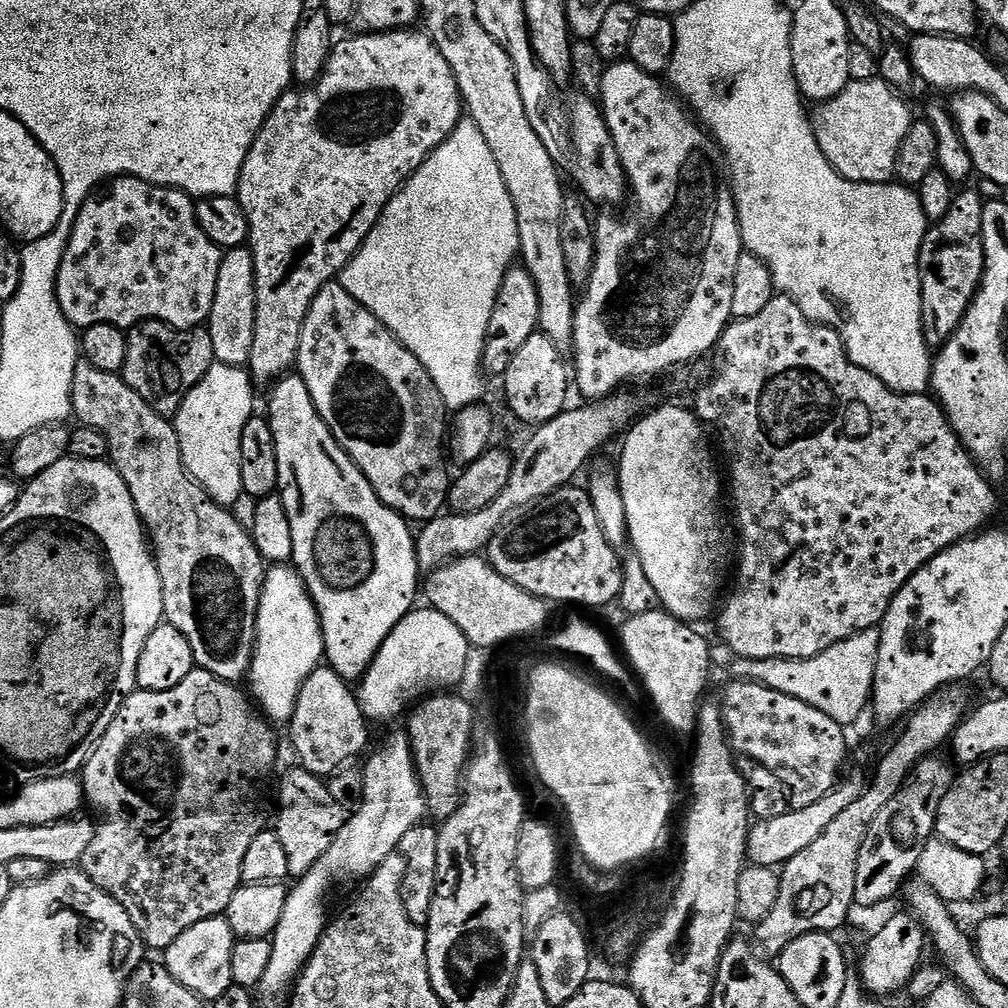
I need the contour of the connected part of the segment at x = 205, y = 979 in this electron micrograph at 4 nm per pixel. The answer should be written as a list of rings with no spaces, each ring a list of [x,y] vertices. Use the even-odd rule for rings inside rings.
[[[224,916],[206,918],[198,922],[198,926],[190,926],[186,934],[182,934],[163,953],[162,963],[170,970],[170,974],[182,986],[186,986],[194,994],[198,994],[206,1002],[222,998],[232,982],[230,974],[230,954],[234,950],[237,937],[232,934]]]

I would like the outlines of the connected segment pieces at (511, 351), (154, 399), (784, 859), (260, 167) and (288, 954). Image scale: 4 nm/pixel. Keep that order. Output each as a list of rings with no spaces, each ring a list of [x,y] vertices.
[[[513,266],[502,278],[502,286],[498,286],[498,294],[494,302],[494,310],[490,314],[490,326],[486,326],[484,351],[482,353],[482,368],[489,377],[503,377],[505,370],[510,366],[514,354],[524,345],[540,327],[540,303],[538,302],[537,287],[534,278],[523,266]]]
[[[143,320],[133,328],[127,329],[128,341],[126,342],[126,366],[122,373],[126,386],[140,395],[150,407],[160,416],[175,417],[182,406],[186,394],[208,373],[216,359],[214,342],[210,342],[207,327],[172,328],[160,320]]]
[[[845,775],[824,798],[814,802],[814,806],[790,810],[782,814],[782,818],[756,820],[748,829],[747,859],[758,866],[779,869],[787,864],[790,858],[794,858],[794,854],[806,850],[806,846],[815,842],[818,834],[822,834],[822,830],[826,830],[826,826],[830,826],[830,822],[834,822],[834,818],[838,818],[838,814],[842,814],[842,810],[846,810],[846,806],[852,805],[860,796],[862,780],[856,776],[847,776]]]
[[[397,30],[394,32],[369,32],[355,34],[349,40],[344,40],[333,47],[328,55],[326,71],[315,84],[303,90],[289,90],[281,96],[264,119],[262,130],[254,138],[250,146],[250,154],[246,154],[246,162],[242,162],[242,174],[235,190],[235,197],[239,200],[242,210],[246,214],[248,223],[247,247],[254,258],[254,278],[256,279],[256,321],[254,322],[254,346],[250,350],[247,367],[257,385],[271,385],[282,376],[293,371],[296,355],[300,349],[302,326],[306,322],[306,314],[314,302],[317,294],[333,283],[339,277],[340,271],[352,260],[352,255],[364,245],[364,240],[374,230],[382,210],[398,195],[401,188],[413,179],[416,171],[424,165],[426,158],[457,128],[462,119],[462,101],[458,82],[454,78],[454,70],[450,70],[450,62],[442,58],[438,46],[431,36],[423,31]]]
[[[407,735],[390,737],[381,746],[380,753],[370,757],[368,764],[363,765],[363,770],[366,790],[362,802],[345,819],[330,850],[318,858],[316,865],[305,876],[293,883],[296,885],[291,885],[282,918],[270,937],[270,967],[262,977],[259,995],[280,996],[284,991],[287,993],[300,976],[301,970],[308,965],[308,959],[314,954],[330,920],[324,899],[332,884],[344,884],[347,880],[367,880],[391,852],[399,849],[406,830],[425,819],[424,792],[420,788],[416,763],[412,761],[412,744]]]

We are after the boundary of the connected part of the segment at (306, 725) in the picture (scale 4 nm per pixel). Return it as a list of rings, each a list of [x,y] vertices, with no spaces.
[[[331,666],[315,668],[298,694],[290,721],[292,748],[302,767],[321,778],[333,776],[339,768],[355,761],[356,755],[367,746],[368,727],[370,721],[360,707],[353,685]]]

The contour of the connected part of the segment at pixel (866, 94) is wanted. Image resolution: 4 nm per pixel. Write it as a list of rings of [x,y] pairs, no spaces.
[[[882,79],[852,80],[835,98],[815,107],[811,121],[819,148],[843,177],[861,184],[889,183],[895,177],[898,150],[914,122],[900,96]]]

